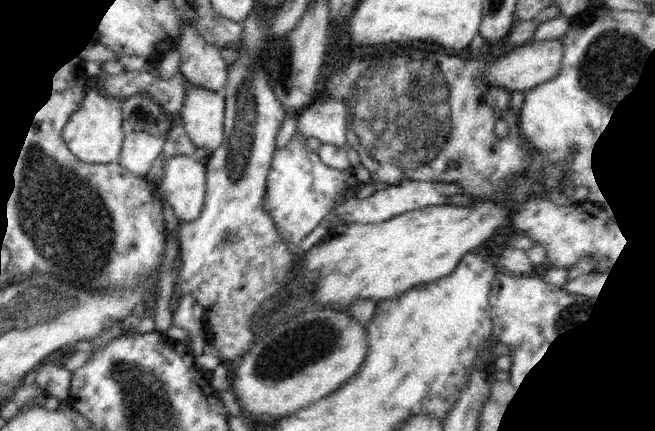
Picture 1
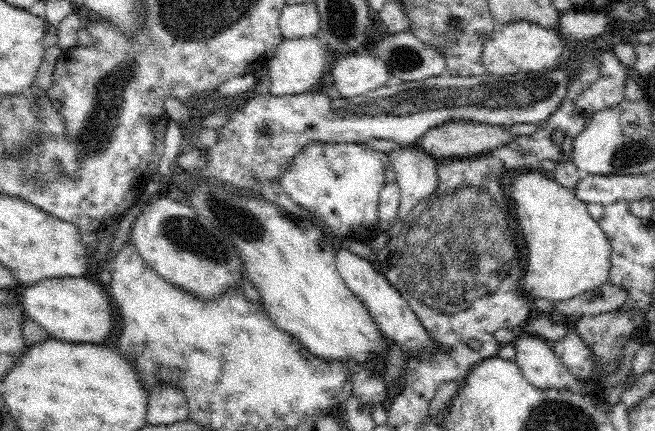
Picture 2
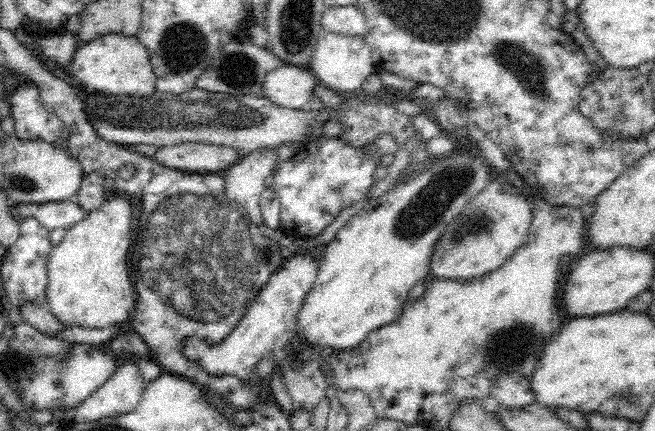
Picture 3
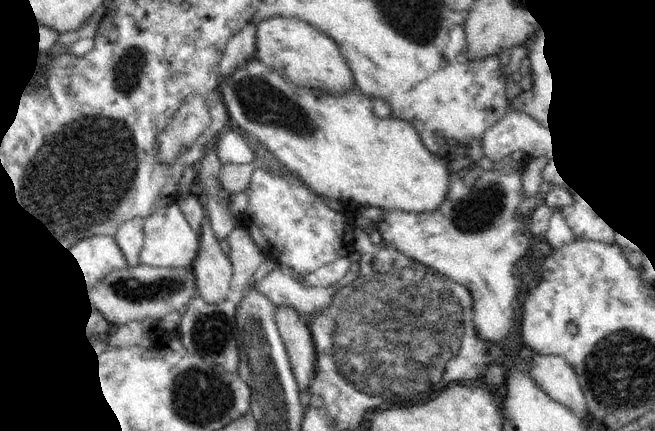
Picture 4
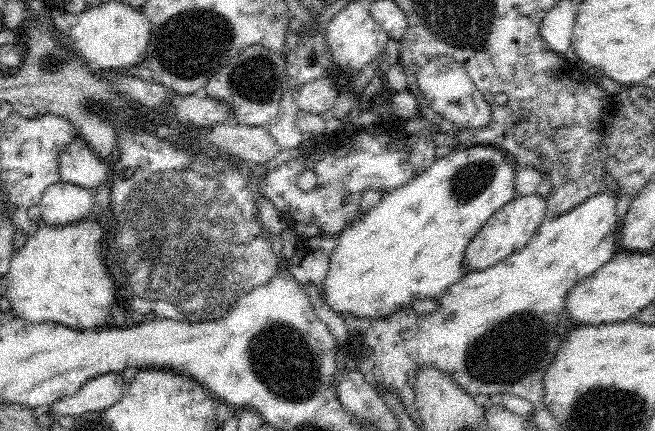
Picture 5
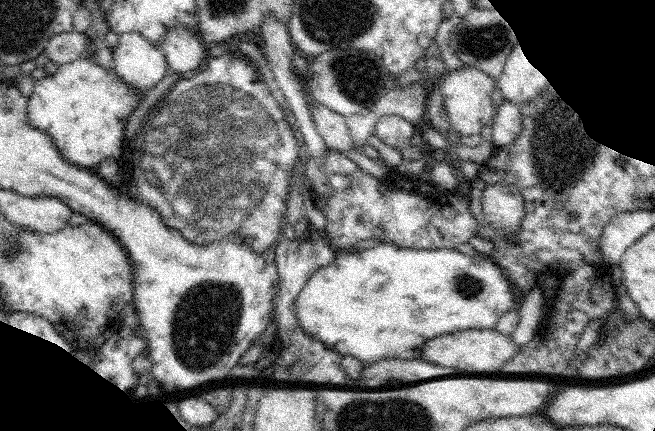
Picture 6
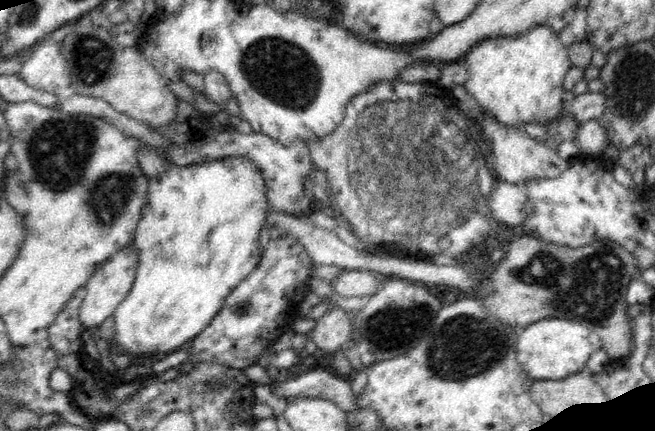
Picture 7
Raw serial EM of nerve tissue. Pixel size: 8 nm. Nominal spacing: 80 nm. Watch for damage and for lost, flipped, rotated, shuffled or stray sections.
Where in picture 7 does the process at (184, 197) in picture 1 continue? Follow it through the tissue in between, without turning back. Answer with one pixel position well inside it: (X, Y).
(317, 422)

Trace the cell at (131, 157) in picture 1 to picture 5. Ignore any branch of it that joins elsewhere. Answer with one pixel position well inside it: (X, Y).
(387, 12)

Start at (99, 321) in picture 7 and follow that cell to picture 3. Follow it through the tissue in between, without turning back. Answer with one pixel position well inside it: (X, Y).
(493, 226)

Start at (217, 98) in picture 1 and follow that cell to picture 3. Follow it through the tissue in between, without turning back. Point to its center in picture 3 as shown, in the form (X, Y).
(291, 87)

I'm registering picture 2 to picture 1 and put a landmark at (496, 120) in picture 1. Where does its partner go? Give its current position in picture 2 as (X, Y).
(480, 340)

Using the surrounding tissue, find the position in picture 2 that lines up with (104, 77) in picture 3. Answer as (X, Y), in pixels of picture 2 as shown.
(536, 57)

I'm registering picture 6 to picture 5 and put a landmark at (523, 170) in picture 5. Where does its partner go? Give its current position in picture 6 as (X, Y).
(508, 313)

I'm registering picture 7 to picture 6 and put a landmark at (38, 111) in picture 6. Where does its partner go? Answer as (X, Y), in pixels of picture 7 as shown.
(544, 48)

